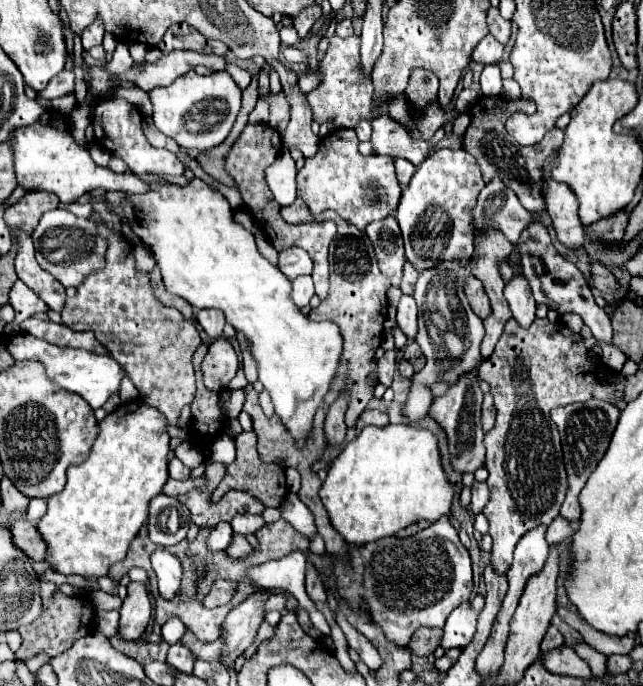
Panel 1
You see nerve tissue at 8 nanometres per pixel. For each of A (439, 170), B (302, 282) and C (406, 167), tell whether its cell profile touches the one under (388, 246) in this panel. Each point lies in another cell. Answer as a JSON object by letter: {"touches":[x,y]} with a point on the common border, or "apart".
{"A":{"touches":[401,237]},"B":"apart","C":"apart"}

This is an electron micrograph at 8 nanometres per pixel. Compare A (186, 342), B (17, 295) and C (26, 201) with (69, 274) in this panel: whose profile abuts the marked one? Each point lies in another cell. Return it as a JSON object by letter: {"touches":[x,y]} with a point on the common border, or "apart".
{"A":{"touches":[105,255]},"B":"apart","C":{"touches":[48,212]}}

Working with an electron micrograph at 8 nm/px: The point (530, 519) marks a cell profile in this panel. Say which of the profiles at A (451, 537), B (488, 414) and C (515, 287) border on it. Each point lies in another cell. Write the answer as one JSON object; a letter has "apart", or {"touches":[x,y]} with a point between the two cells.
{"A":"apart","B":{"touches":[496,411]},"C":{"touches":[521,325]}}

